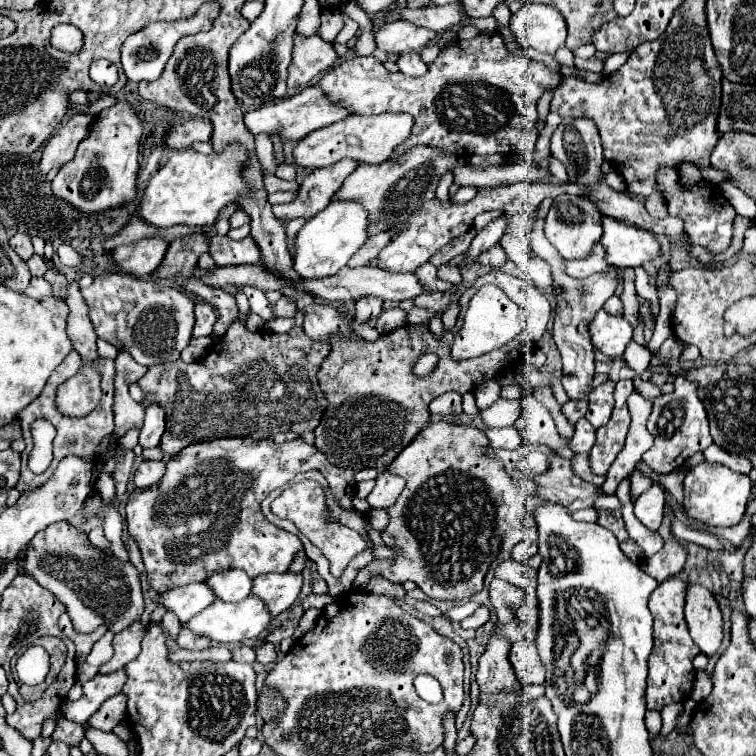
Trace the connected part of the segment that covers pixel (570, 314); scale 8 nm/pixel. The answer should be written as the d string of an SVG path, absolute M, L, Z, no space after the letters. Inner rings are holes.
M546 198L538 206L538 216L534 224L533 232L531 232L531 248L537 256L541 256L543 260L549 262L551 266L551 278L553 278L553 290L557 292L555 294L555 300L557 300L557 308L555 308L555 326L553 326L553 340L561 352L561 358L563 358L563 388L565 392L569 394L571 400L579 400L579 398L587 398L589 392L591 392L591 380L595 376L595 360L593 360L593 344L591 344L591 338L589 338L589 332L587 332L587 324L593 320L593 316L603 308L603 304L615 294L615 288L617 288L617 282L619 282L619 270L617 268L609 268L609 272L601 272L601 276L589 276L585 280L577 280L577 278L569 278L563 270L563 258L561 254L549 244L549 240L545 238L544 234L544 221L551 204L553 203L553 198Z

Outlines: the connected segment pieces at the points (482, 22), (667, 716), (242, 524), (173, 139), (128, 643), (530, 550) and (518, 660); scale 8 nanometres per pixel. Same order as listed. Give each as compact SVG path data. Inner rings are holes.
M465 13L465 16L463 16L461 23L475 26L480 33L493 34L497 31L497 22L493 16L476 19L471 18Z
M681 702L681 704L667 704L667 706L661 710L663 728L661 728L661 734L659 734L659 736L667 736L667 734L677 726L677 718L681 716L681 710L683 710L683 702Z
M219 438L197 442L175 454L167 462L165 476L147 490L133 490L125 508L127 530L141 548L151 588L155 592L165 592L169 588L185 586L191 582L203 582L211 574L231 568L241 568L251 578L269 572L285 572L293 556L303 550L303 544L291 532L271 526L271 522L265 520L263 512L259 510L259 504L271 490L289 484L297 474L303 474L307 470L319 470L327 478L339 506L353 510L355 472L329 464L329 460L321 452L317 452L315 446L305 444L301 438L283 444L275 444L273 440L257 442L251 438Z
M187 120L173 124L173 128L167 134L167 146L175 150L187 150L193 146L193 142L211 142L213 124L209 120Z
M133 622L129 628L115 634L115 638L113 638L115 654L113 654L113 658L109 662L105 662L99 668L99 672L101 674L115 672L115 670L121 670L127 662L135 660L139 656L139 652L141 652L143 636L145 636L145 626L141 622Z
M527 540L515 544L513 550L511 550L511 558L517 560L517 562L527 562L533 554L537 554L537 544L527 542Z
M527 640L515 642L509 652L509 662L523 686L545 682L545 666L539 660L537 648L533 642L527 642Z

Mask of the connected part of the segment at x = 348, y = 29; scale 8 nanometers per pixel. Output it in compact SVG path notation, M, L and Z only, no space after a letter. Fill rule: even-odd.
M343 14L343 18L345 18L345 28L337 34L337 38L333 40L335 44L347 44L347 40L349 38L353 38L355 34L357 34L357 30L359 30L359 26L357 26L357 22L353 22L351 18L347 18L345 14Z

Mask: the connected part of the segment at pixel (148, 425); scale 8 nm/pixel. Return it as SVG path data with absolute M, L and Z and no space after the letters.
M153 402L145 406L145 424L141 428L141 436L139 436L139 444L143 448L153 448L159 444L161 436L165 430L165 410Z

